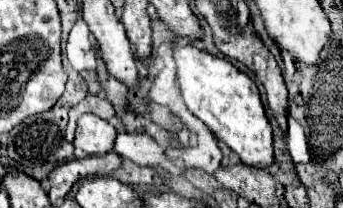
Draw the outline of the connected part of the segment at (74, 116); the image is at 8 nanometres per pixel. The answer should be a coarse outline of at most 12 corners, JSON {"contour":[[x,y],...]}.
{"contour":[[86,95],[70,109],[66,141],[74,141],[76,121],[82,113],[114,119],[112,103],[98,95]]}

